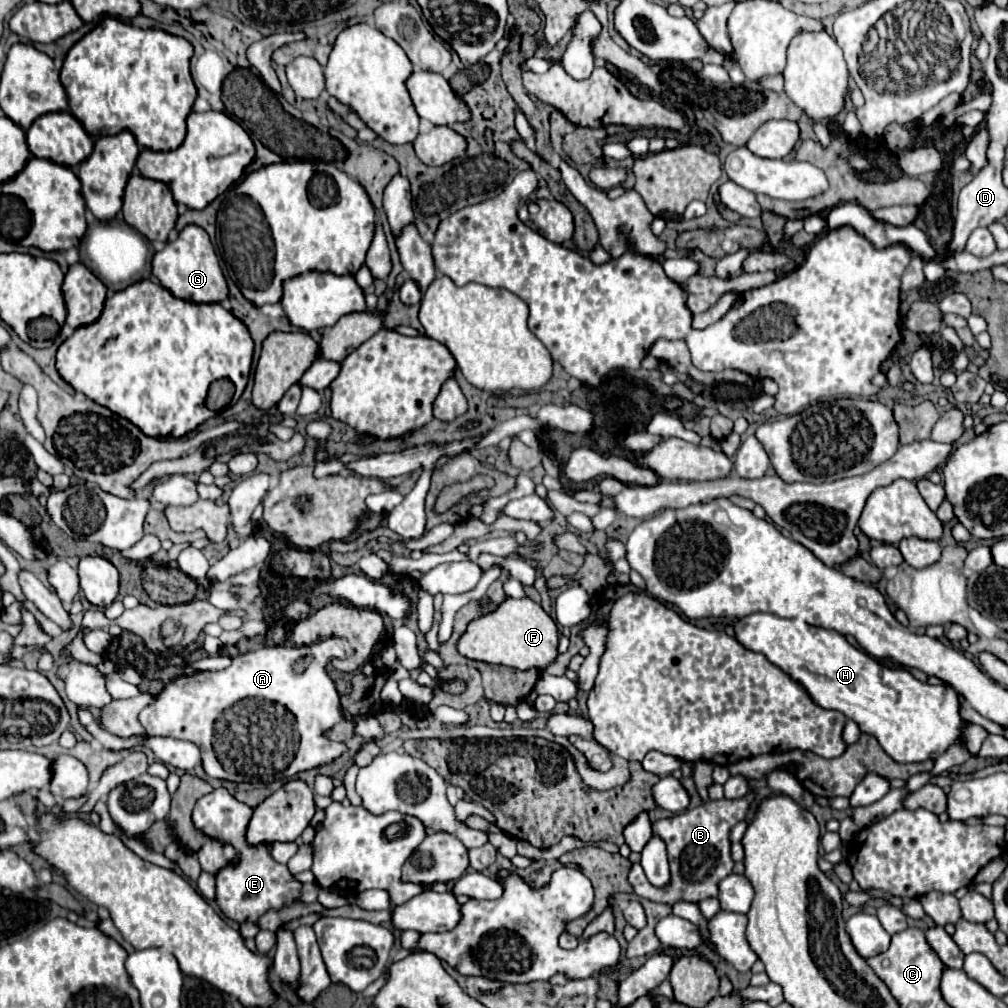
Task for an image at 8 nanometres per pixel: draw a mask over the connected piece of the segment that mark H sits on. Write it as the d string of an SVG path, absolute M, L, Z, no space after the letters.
M757 612L757 614L749 614L749 616L741 618L735 626L735 632L737 632L735 638L745 648L765 654L769 662L773 662L785 674L789 674L795 682L799 682L807 690L807 694L813 698L815 704L819 704L821 708L837 710L837 712L845 714L847 718L857 722L861 732L875 736L879 740L881 748L895 762L913 764L913 762L937 760L939 756L943 756L947 752L949 746L959 744L959 742L961 742L961 746L965 746L965 742L961 740L961 730L963 730L963 726L969 726L971 722L961 718L959 696L949 686L943 686L943 684L931 686L931 684L919 682L907 670L895 668L895 666L889 668L885 662L871 658L867 652L853 648L845 640L843 634L837 634L835 630L811 626L811 624L795 620L795 618L789 620L789 618L779 618L775 614Z

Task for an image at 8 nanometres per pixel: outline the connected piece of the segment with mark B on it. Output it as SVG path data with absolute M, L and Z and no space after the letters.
M753 790L739 798L739 800L717 800L717 802L705 802L697 808L691 808L679 816L673 816L673 818L665 818L665 820L657 820L653 824L653 834L657 838L661 838L665 844L667 844L667 854L669 854L669 864L671 864L671 886L667 890L655 890L653 892L653 898L647 898L651 902L665 902L665 904L673 904L677 900L687 900L687 902L699 902L703 898L709 898L709 896L717 896L717 884L729 876L733 872L733 858L731 858L731 828L745 820L747 812L749 812L749 804L753 802L755 794Z

